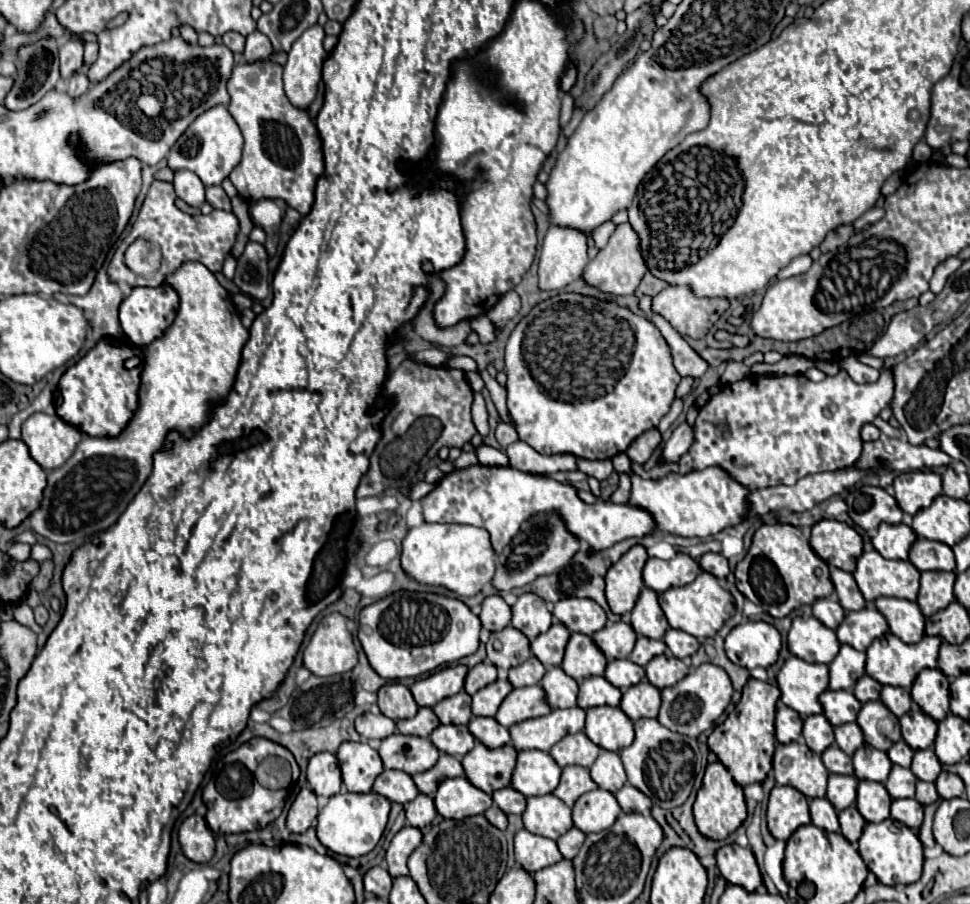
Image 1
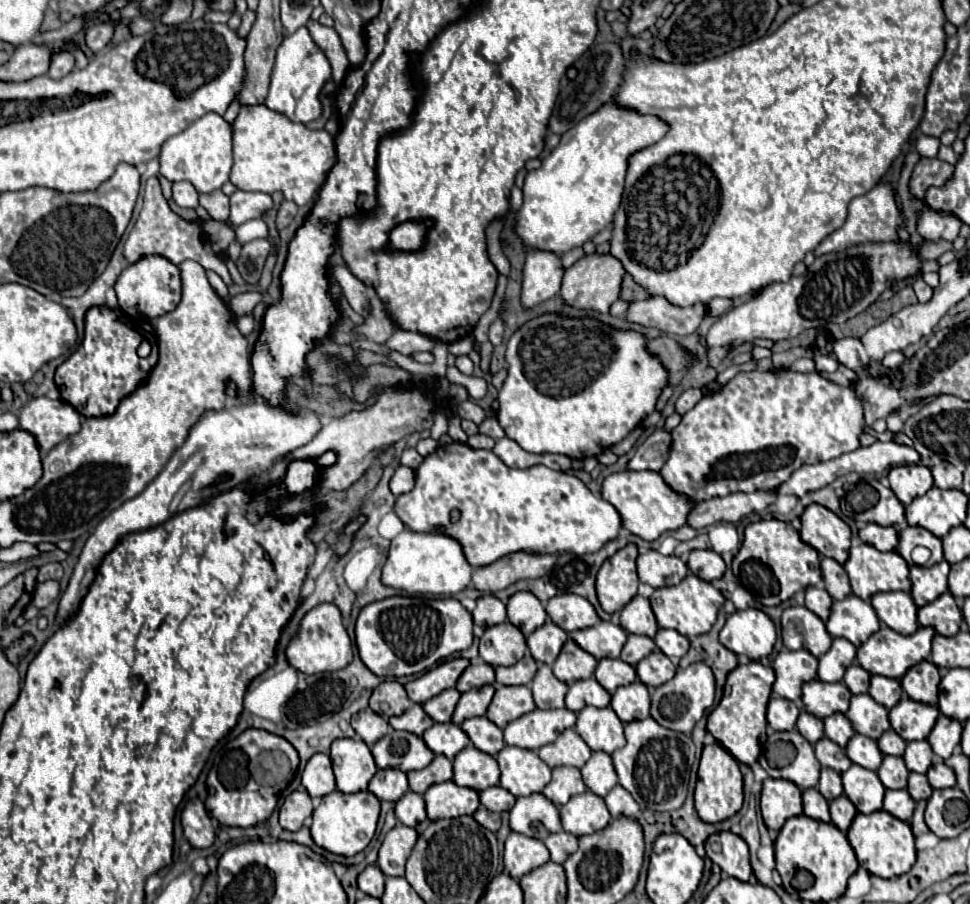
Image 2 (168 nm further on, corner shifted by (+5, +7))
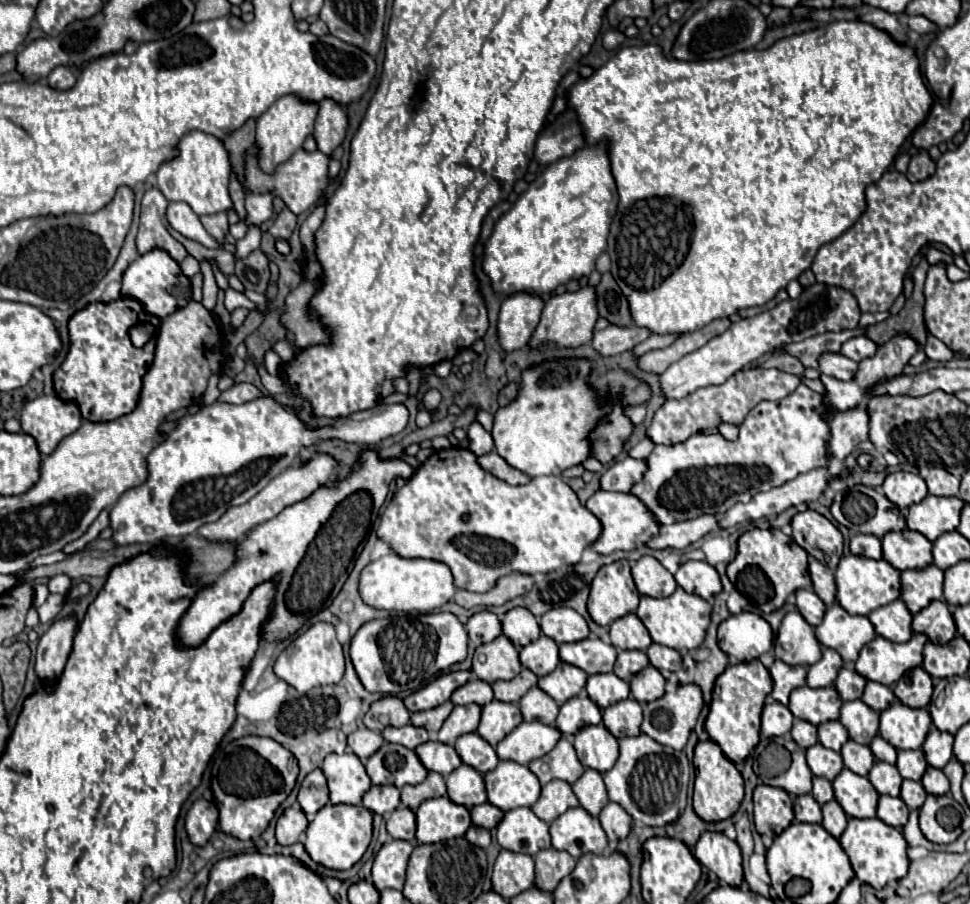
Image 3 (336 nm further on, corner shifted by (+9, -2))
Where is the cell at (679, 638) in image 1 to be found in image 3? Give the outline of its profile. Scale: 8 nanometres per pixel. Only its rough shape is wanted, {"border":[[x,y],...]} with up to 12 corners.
{"border":[[651,644],[649,662],[661,672],[677,672],[681,654],[663,644]]}

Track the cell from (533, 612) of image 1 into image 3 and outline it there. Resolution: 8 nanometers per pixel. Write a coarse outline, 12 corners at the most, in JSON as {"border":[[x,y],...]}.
{"border":[[527,608],[503,618],[503,634],[515,646],[539,638],[537,618]]}

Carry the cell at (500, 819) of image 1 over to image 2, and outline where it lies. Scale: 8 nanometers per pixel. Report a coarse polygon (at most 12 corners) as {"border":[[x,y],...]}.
{"border":[[485,807],[473,819],[493,833],[501,827],[501,817]]}

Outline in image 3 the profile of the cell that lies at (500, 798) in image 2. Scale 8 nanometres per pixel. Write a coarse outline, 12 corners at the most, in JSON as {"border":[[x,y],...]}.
{"border":[[489,802],[471,808],[475,826],[491,830],[503,812]]}

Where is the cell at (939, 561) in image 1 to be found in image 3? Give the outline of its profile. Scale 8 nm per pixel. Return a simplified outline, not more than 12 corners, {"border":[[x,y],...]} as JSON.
{"border":[[889,532],[883,558],[897,570],[933,564],[933,544],[919,532]]}

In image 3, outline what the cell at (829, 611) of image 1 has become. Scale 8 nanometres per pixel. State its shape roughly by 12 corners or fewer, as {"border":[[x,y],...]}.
{"border":[[797,590],[797,610],[811,626],[827,606],[815,592]]}

